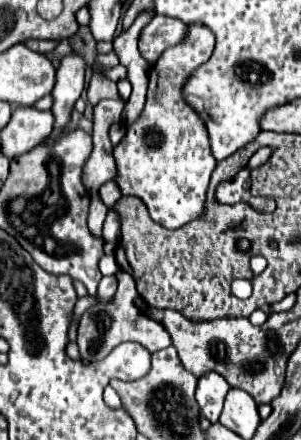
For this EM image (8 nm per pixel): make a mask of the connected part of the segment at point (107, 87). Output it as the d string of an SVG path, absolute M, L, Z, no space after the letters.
M93 71L91 83L89 83L89 89L87 89L87 99L89 99L91 105L95 105L97 101L101 101L105 97L125 103L125 99L117 91L117 85L111 79L105 78L101 73Z

